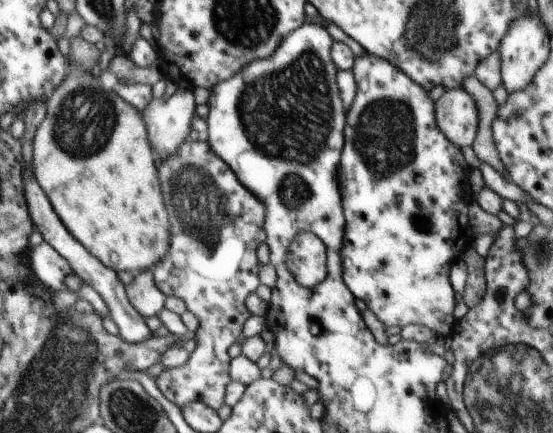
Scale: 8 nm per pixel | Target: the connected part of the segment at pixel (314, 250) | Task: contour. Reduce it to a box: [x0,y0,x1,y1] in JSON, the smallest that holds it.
[285,231,326,289]

